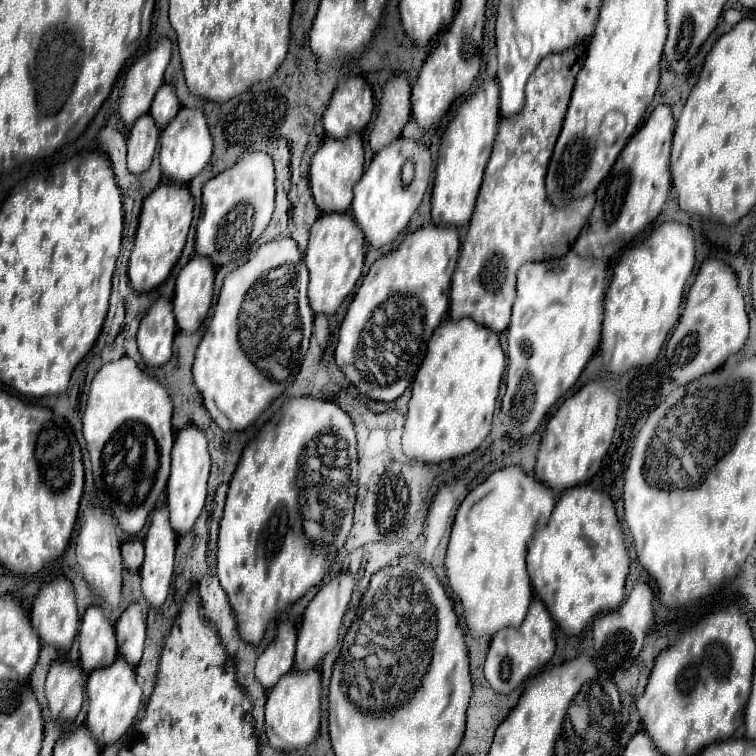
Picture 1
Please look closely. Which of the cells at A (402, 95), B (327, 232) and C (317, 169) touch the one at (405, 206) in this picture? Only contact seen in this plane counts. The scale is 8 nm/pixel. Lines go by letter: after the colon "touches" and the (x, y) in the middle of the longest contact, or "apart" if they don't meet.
A: touches (386, 144)
B: touches (357, 224)
C: touches (353, 190)

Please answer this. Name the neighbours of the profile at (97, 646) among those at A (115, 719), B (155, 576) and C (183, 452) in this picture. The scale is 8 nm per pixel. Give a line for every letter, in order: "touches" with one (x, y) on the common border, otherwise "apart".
A: touches (103, 667)
B: apart
C: apart

